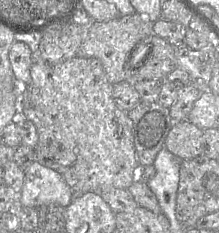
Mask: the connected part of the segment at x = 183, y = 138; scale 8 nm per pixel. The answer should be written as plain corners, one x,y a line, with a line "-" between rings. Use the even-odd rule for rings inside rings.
189,120
174,122
165,146
180,160
191,160
203,154
203,130

